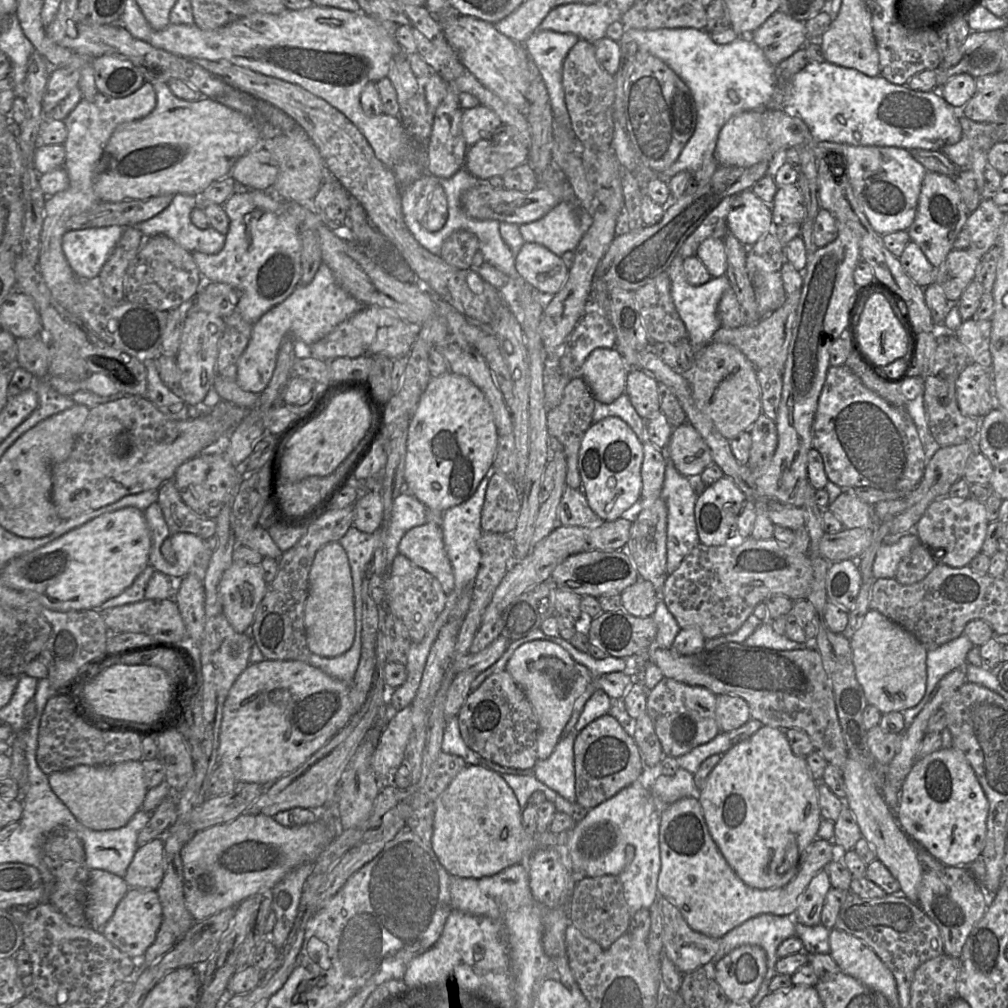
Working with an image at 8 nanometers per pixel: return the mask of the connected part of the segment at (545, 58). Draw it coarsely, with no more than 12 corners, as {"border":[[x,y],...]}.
{"border":[[537,30],[523,43],[545,83],[553,119],[571,126],[562,68],[579,39]]}

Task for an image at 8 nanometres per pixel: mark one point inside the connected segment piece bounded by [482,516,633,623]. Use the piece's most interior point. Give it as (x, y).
(537, 566)

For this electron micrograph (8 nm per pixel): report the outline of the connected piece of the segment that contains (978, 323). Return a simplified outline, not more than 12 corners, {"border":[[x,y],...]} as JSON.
{"border":[[968,319],[955,331],[971,362],[992,367],[991,320]]}

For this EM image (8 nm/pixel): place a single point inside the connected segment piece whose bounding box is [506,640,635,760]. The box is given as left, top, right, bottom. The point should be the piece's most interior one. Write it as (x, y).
(551, 679)

